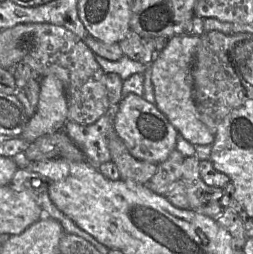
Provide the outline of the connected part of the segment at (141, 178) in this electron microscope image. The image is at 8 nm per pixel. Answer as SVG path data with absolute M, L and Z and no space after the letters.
M112 123L112 131L109 133L109 151L111 154L111 160L114 162L117 169L119 170L121 179L125 181L131 181L137 184L147 185L149 180L154 176L154 174L157 171L156 164L138 160L130 154L127 147L125 146L125 143L114 131L113 123Z

